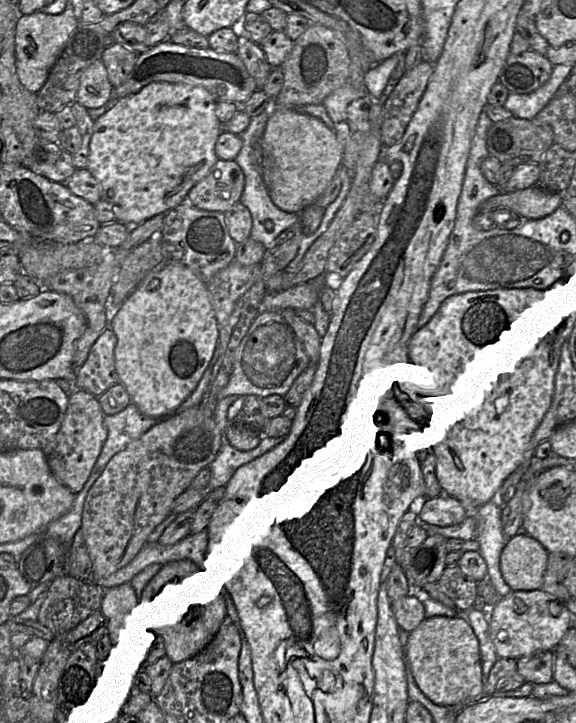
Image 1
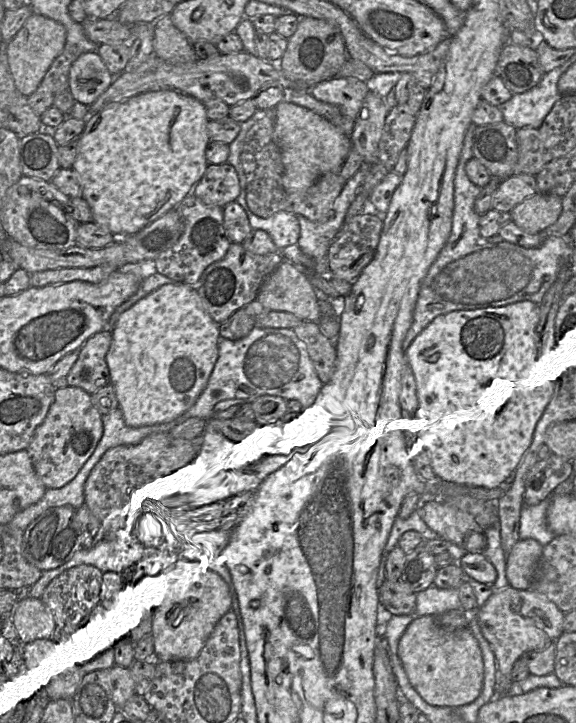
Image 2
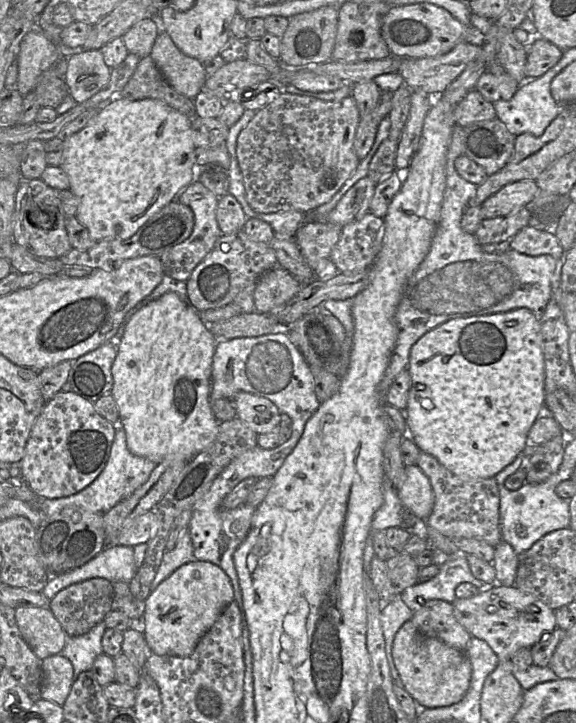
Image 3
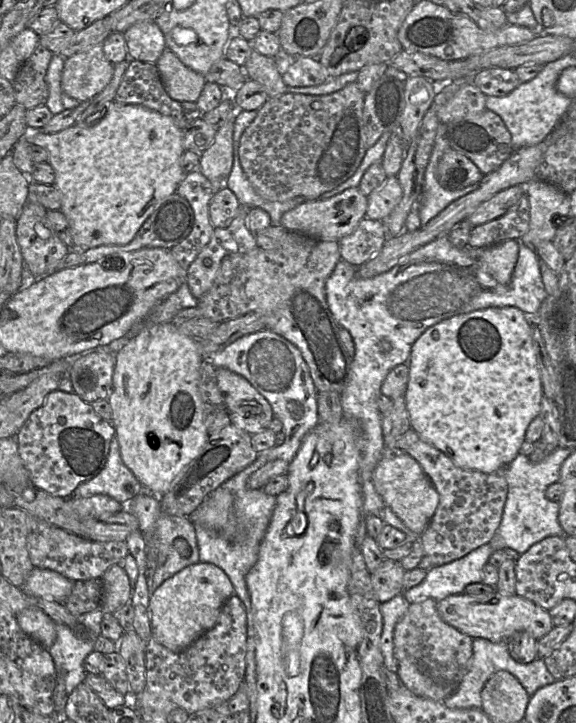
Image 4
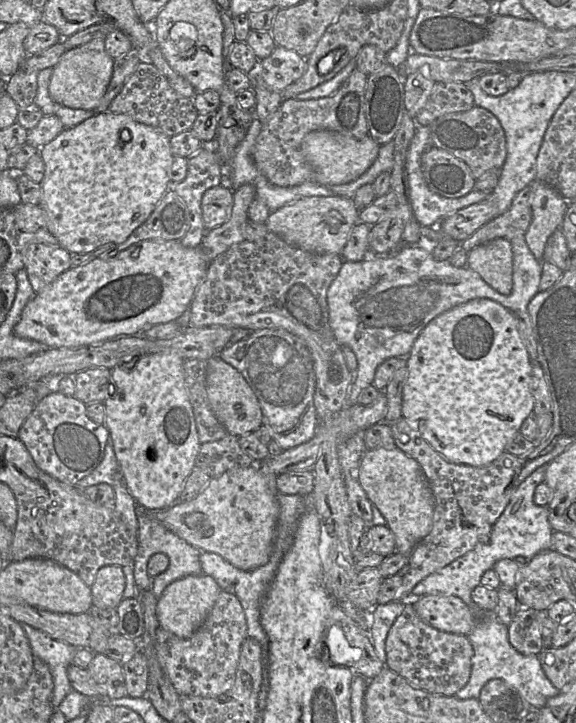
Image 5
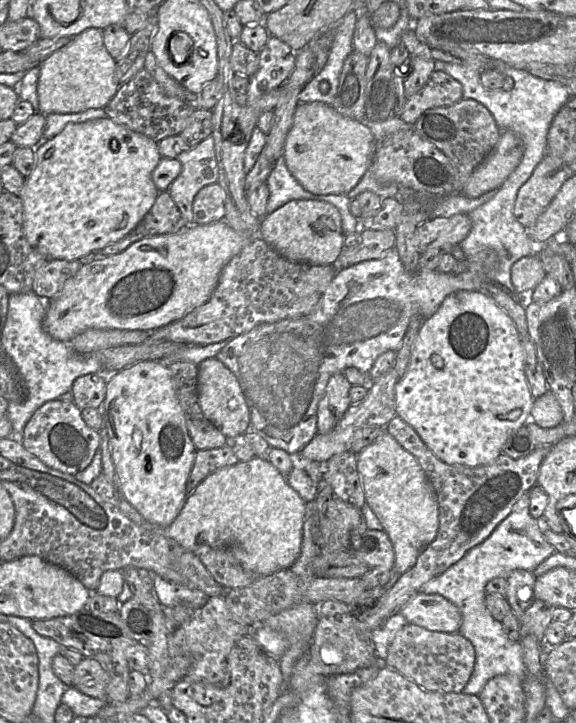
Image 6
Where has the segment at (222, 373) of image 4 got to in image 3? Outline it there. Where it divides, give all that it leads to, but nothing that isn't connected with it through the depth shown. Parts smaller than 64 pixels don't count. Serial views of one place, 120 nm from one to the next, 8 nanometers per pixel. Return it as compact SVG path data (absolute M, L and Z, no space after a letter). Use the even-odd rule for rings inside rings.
M240 391L233 396L232 400L236 417L258 435L276 431L278 428L281 413L267 398Z

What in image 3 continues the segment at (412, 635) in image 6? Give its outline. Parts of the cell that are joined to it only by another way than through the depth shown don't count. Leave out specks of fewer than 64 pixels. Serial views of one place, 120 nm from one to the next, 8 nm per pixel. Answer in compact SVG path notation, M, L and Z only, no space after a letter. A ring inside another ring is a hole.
M442 600L427 601L410 620L421 634L466 651L471 635L456 619L453 604Z

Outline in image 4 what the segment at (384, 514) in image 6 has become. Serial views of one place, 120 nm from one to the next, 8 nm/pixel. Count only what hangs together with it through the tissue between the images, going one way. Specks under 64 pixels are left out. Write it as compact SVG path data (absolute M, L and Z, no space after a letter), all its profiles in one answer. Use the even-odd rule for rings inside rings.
M384 455L373 471L373 484L385 505L412 531L421 536L439 505L439 494L420 464L410 455Z

